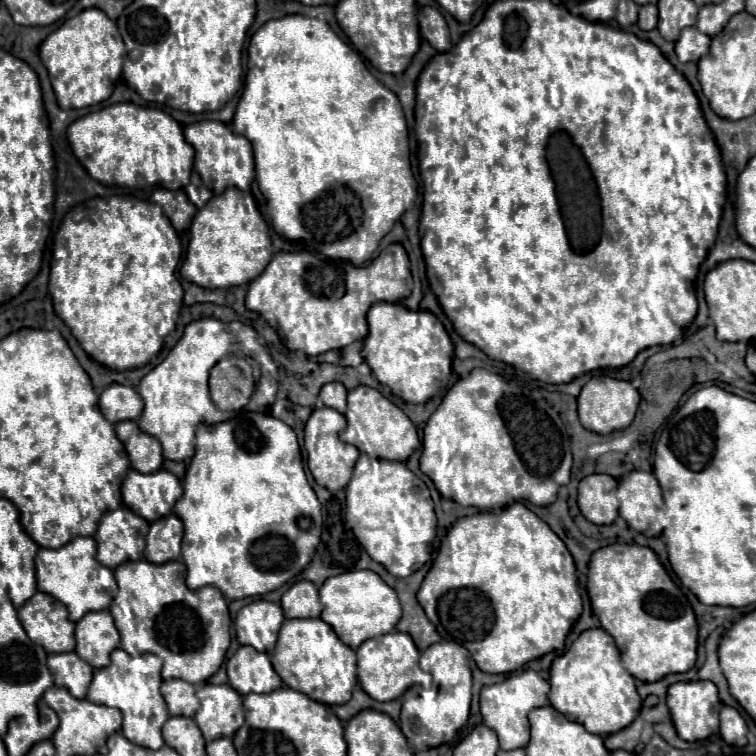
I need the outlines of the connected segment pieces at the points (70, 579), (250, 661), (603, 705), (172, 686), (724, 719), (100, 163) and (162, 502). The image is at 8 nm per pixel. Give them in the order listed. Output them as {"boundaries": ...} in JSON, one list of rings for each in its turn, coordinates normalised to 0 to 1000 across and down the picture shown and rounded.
{"boundaries":[[[[103,709],[74,728],[53,725],[48,733],[48,767],[53,783],[63,783],[90,804],[95,823],[106,820],[116,810],[140,807],[153,786],[151,759],[127,741],[127,717],[119,709]]],[[[317,854],[315,862],[302,873],[299,889],[302,905],[320,921],[331,915],[360,915],[373,907],[373,899],[360,884],[354,865],[341,862],[333,854]]],[[[796,831],[772,833],[743,868],[733,870],[730,884],[728,884],[728,918],[725,918],[725,926],[751,952],[765,955],[772,963],[778,963],[778,968],[794,971],[794,974],[796,971],[812,971],[812,968],[828,963],[831,958],[836,958],[839,950],[847,942],[847,934],[849,934],[849,926],[841,915],[841,899],[823,881],[820,862],[817,862],[810,841],[804,841],[804,836],[799,836]]],[[[220,899],[214,905],[214,921],[222,931],[225,947],[257,947],[262,937],[259,913],[243,899]]],[[[955,934],[952,939],[952,974],[966,987],[987,987],[989,960],[974,937]]],[[[159,135],[159,138],[140,140],[135,146],[119,148],[103,156],[101,161],[95,161],[90,167],[90,185],[93,185],[93,193],[101,209],[108,214],[116,230],[135,243],[153,243],[153,246],[169,246],[169,249],[214,246],[214,249],[233,251],[249,243],[249,235],[254,228],[257,201],[254,201],[254,193],[243,185],[241,167],[225,151],[209,143],[190,143],[175,135]]],[[[172,619],[161,638],[164,667],[183,683],[190,683],[196,690],[204,690],[212,683],[222,683],[238,656],[238,635],[217,619],[201,627],[188,627]]]]}

